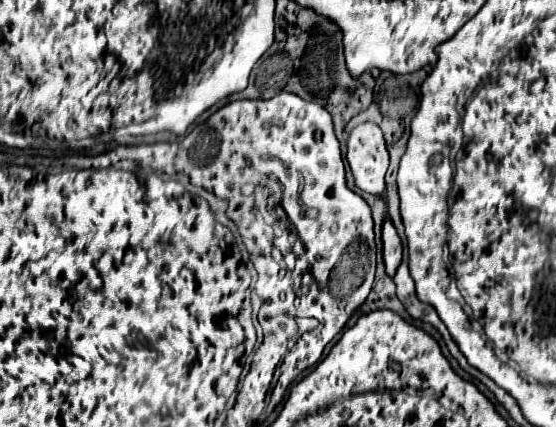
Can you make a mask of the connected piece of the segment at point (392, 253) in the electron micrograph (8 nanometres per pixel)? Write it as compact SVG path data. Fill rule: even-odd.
M390 219L384 221L382 225L382 241L384 241L384 263L386 263L386 273L394 277L398 265L402 263L402 243L400 237L392 225Z

